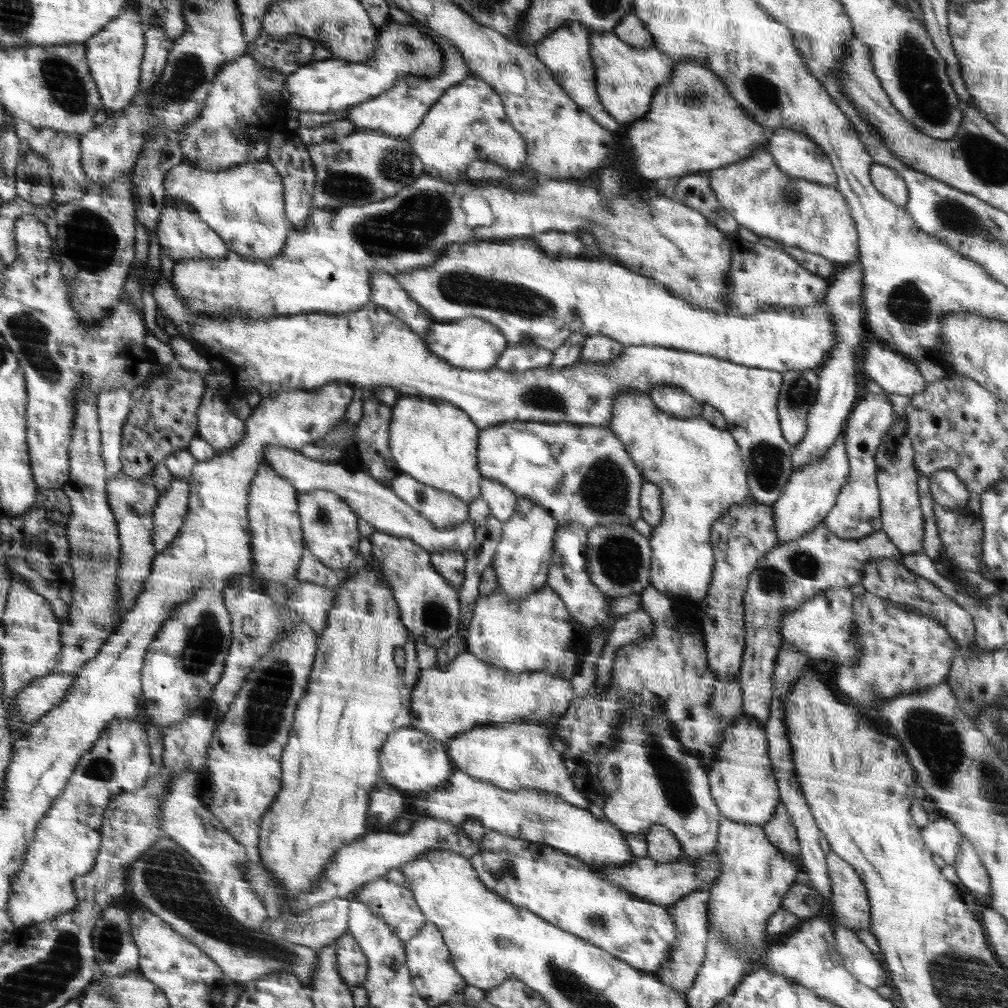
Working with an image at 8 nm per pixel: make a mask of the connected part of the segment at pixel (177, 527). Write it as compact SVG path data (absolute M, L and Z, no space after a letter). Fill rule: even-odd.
M174 477L170 489L162 495L159 507L156 508L156 524L154 528L154 543L158 554L169 550L170 545L180 536L184 525L187 523L188 514L190 514L191 499L193 494L193 484L189 479Z

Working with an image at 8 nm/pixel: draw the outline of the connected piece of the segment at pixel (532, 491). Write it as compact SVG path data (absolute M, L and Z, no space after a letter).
M510 421L479 432L478 468L484 478L498 480L520 498L528 498L551 512L559 526L580 524L586 531L597 526L633 525L642 515L641 496L646 481L618 437L607 427Z

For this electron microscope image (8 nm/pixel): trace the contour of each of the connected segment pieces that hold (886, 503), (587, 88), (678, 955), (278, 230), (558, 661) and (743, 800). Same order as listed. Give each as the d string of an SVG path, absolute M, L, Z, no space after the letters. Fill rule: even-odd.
M907 415L895 419L875 455L879 489L881 530L887 533L902 554L920 552L924 543L924 517L919 502L918 473L913 468L914 450L907 439Z
M570 21L563 28L542 39L535 46L538 57L555 74L555 80L570 94L572 100L579 108L586 111L598 124L608 128L610 132L616 132L620 128L620 122L616 121L607 109L602 106L598 97L594 64L597 62L590 56L591 32L577 21Z
M694 890L692 894L680 898L678 903L668 906L673 920L676 921L679 938L677 944L672 946L670 962L666 964L664 969L654 973L654 976L673 990L688 991L693 986L699 969L703 967L703 960L706 958L707 951L708 900L708 891Z
M188 161L180 163L173 168L166 177L167 198L184 199L194 210L202 215L202 219L208 222L224 237L232 251L242 253L246 257L258 257L258 259L270 259L280 253L287 246L288 234L291 227L286 216L286 191L283 188L283 179L278 169L269 161L254 162L230 167L220 172L200 169Z
M548 584L520 601L510 599L497 586L490 595L479 595L466 643L469 653L508 672L550 672L569 681L588 652L590 636L587 628L568 611L559 593Z
M740 715L739 722L734 721L724 729L716 759L710 765L711 795L723 818L764 826L776 814L776 805L780 803L779 785L768 756L765 727L752 717Z

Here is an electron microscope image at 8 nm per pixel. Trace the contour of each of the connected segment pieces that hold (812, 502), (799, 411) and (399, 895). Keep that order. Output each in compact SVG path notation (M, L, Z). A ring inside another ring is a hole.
M840 432L839 440L832 444L825 456L819 458L817 462L812 462L792 472L790 482L787 483L782 498L772 504L773 509L775 509L778 543L796 540L804 532L823 523L828 511L836 505L838 494L843 490L850 470L850 462L846 453L845 432Z
M788 369L784 376L784 392L780 392L780 423L784 424L783 436L788 436L788 442L794 449L807 435L808 411L816 402L819 394L819 376L813 369Z
M386 878L367 883L353 895L368 905L375 914L383 916L393 932L405 943L417 936L428 922L416 905L411 889Z

